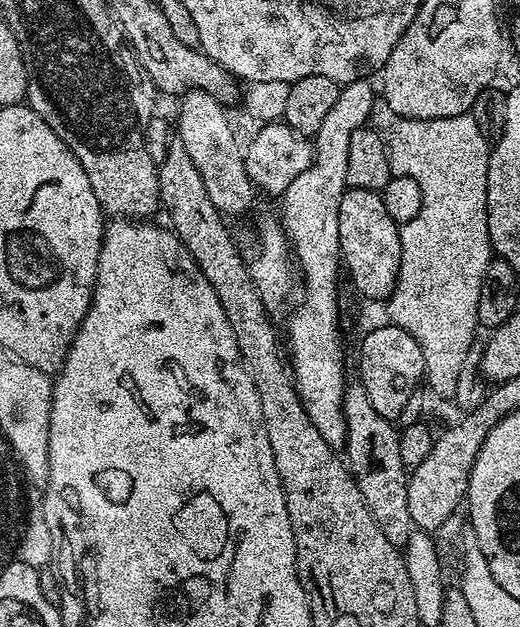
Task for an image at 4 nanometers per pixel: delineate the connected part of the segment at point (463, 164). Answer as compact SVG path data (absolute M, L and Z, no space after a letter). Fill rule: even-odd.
M382 98L376 99L371 108L370 127L379 133L387 147L387 157L392 173L408 176L421 186L421 210L413 222L405 222L399 229L401 238L401 266L395 289L385 302L386 319L405 330L421 346L425 358L425 384L435 396L451 400L459 388L459 371L463 359L471 348L471 339L480 327L477 318L478 295L481 278L493 259L493 249L487 229L487 171L491 148L485 134L473 122L470 114L414 120L398 116Z

